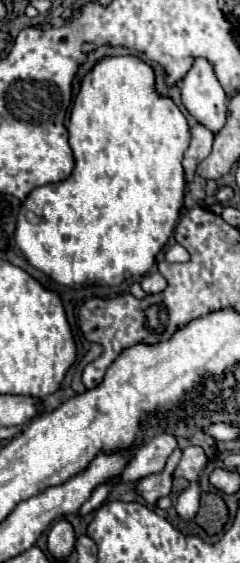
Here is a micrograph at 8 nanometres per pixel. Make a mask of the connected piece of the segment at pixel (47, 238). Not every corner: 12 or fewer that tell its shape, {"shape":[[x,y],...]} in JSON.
{"shape":[[136,55],[68,119],[74,171],[16,245],[56,283],[150,271],[188,191],[190,127]]}

